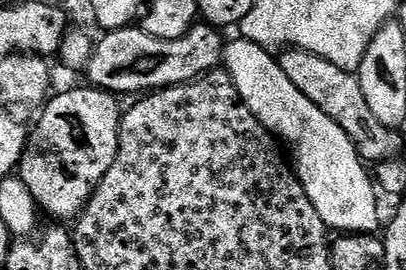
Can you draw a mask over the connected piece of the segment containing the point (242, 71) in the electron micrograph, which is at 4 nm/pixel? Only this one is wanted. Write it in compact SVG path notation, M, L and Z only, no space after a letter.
M245 39L237 40L226 41L226 50L222 52L225 72L230 74L232 83L236 83L236 91L240 91L240 99L244 99L248 111L252 111L252 115L260 119L262 126L269 133L273 133L288 150L294 174L300 179L308 199L312 199L312 207L316 207L320 219L324 219L327 230L337 231L342 235L377 234L380 193L373 176L368 172L362 158L358 156L352 139L344 135L340 123L328 119L328 115L324 115L324 111L320 111L320 107L316 107L316 103L312 103L312 99L308 99L308 95L304 95L296 87L296 83L292 83L292 79L284 75L284 71L280 71L275 54L271 50L262 49L256 43Z

